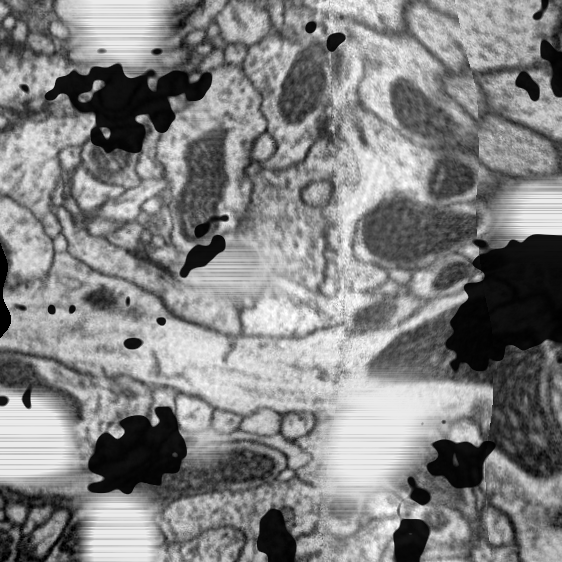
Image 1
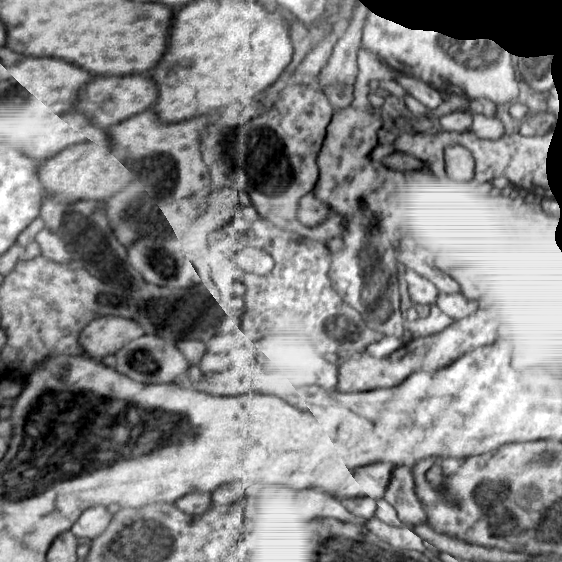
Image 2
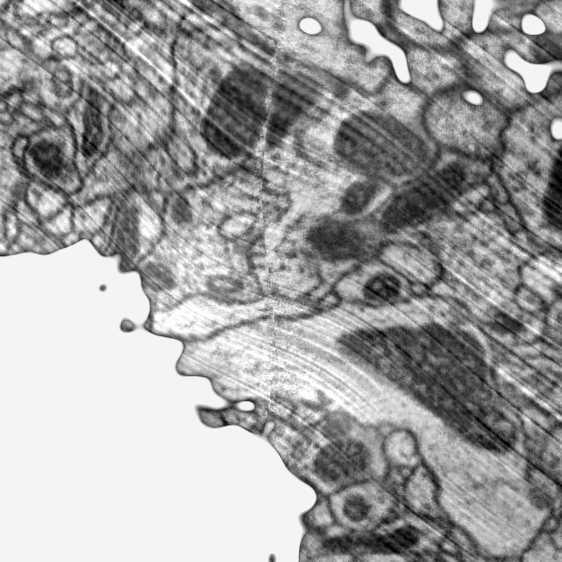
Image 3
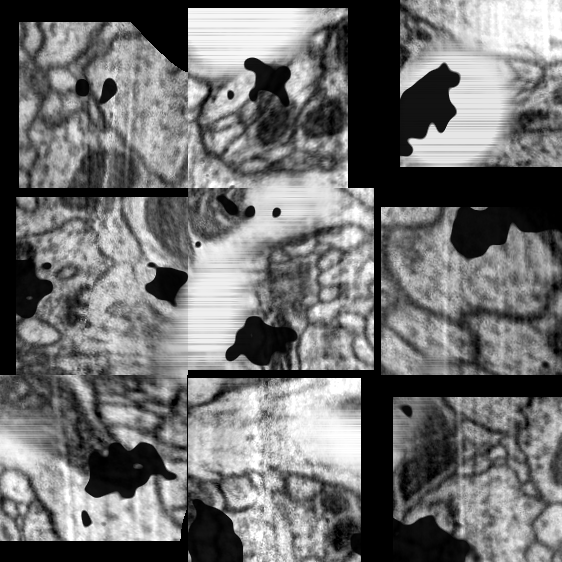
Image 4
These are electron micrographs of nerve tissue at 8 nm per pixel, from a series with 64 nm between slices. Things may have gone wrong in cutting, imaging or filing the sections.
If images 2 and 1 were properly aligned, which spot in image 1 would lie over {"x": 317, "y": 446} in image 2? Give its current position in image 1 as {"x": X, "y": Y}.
{"x": 274, "y": 375}

